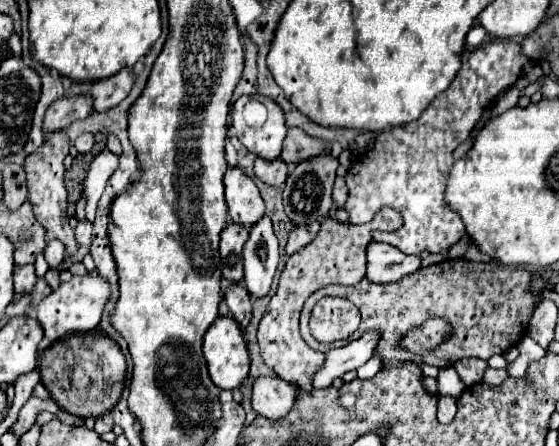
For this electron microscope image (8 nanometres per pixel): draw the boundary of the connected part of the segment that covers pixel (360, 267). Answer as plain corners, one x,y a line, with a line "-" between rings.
326,217
318,235
304,249
296,251
280,275
278,289
270,299
268,311
258,325
258,345
262,349
264,363
278,373
278,377
298,383
304,391
312,391
312,377
324,365
324,353
314,351
304,343
298,331
298,317
308,295
324,285
356,285
366,275
366,247
372,243
370,225
344,225
332,217

